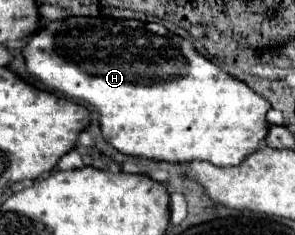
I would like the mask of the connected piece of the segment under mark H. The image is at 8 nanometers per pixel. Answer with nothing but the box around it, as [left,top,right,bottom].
[22,17,270,167]

